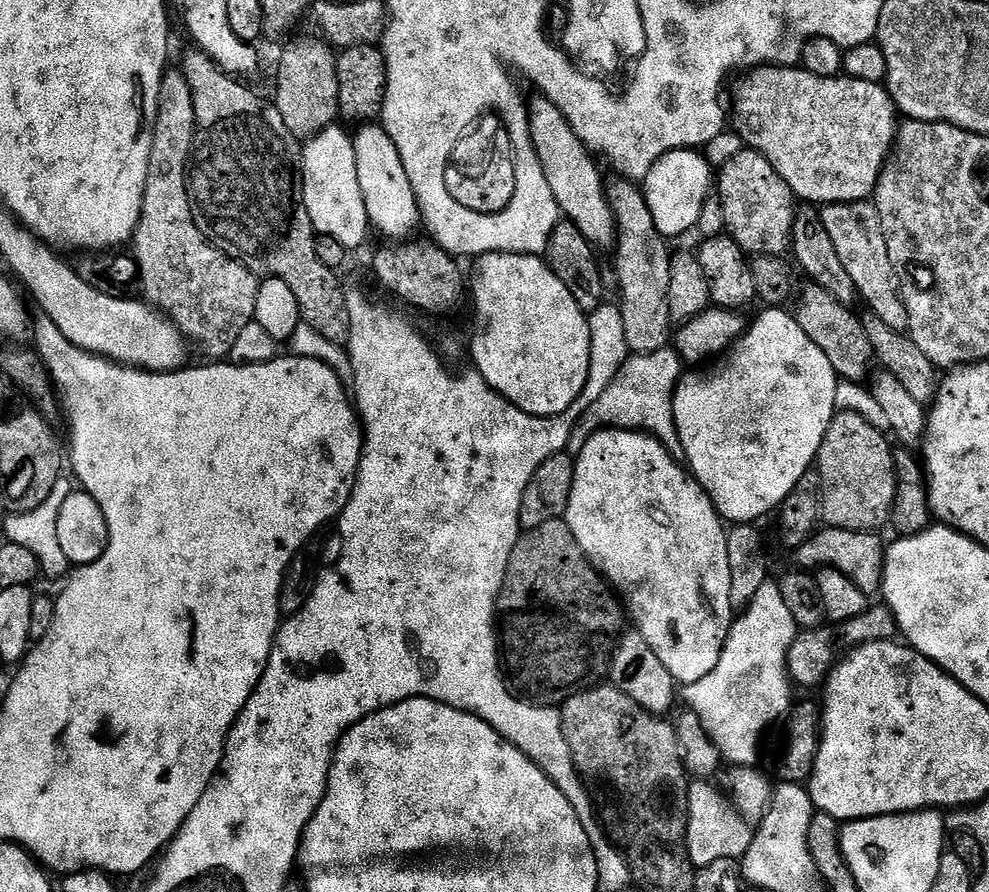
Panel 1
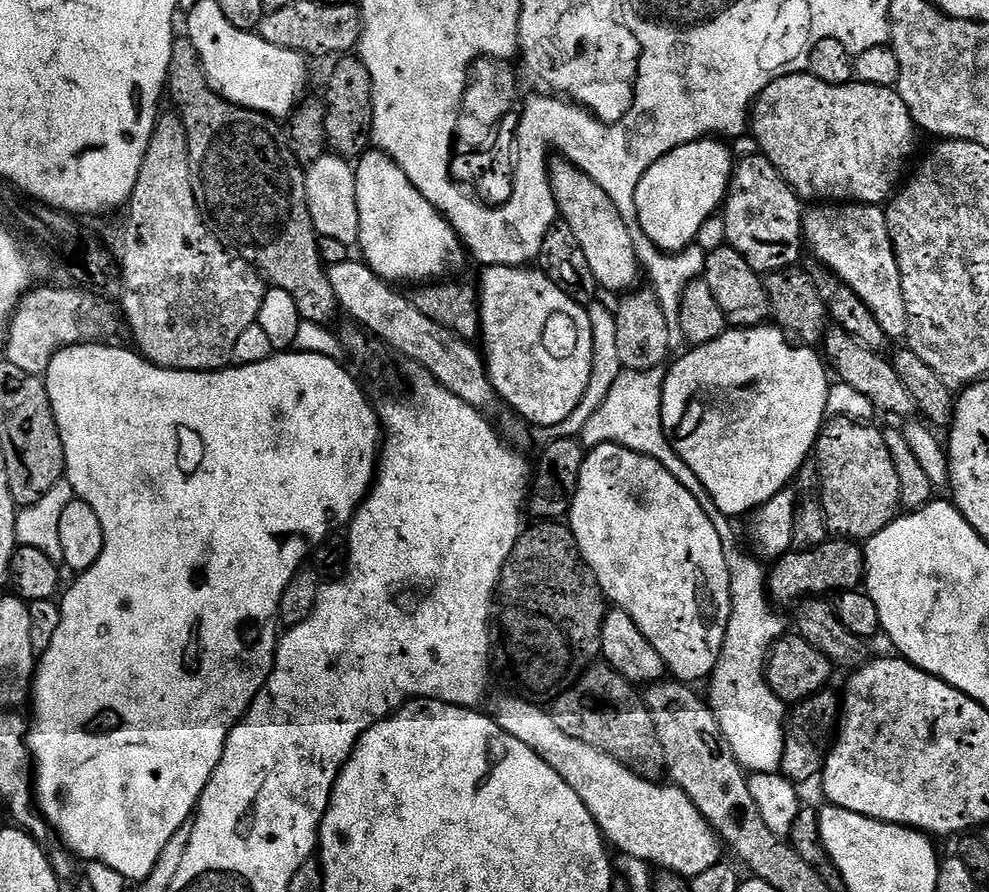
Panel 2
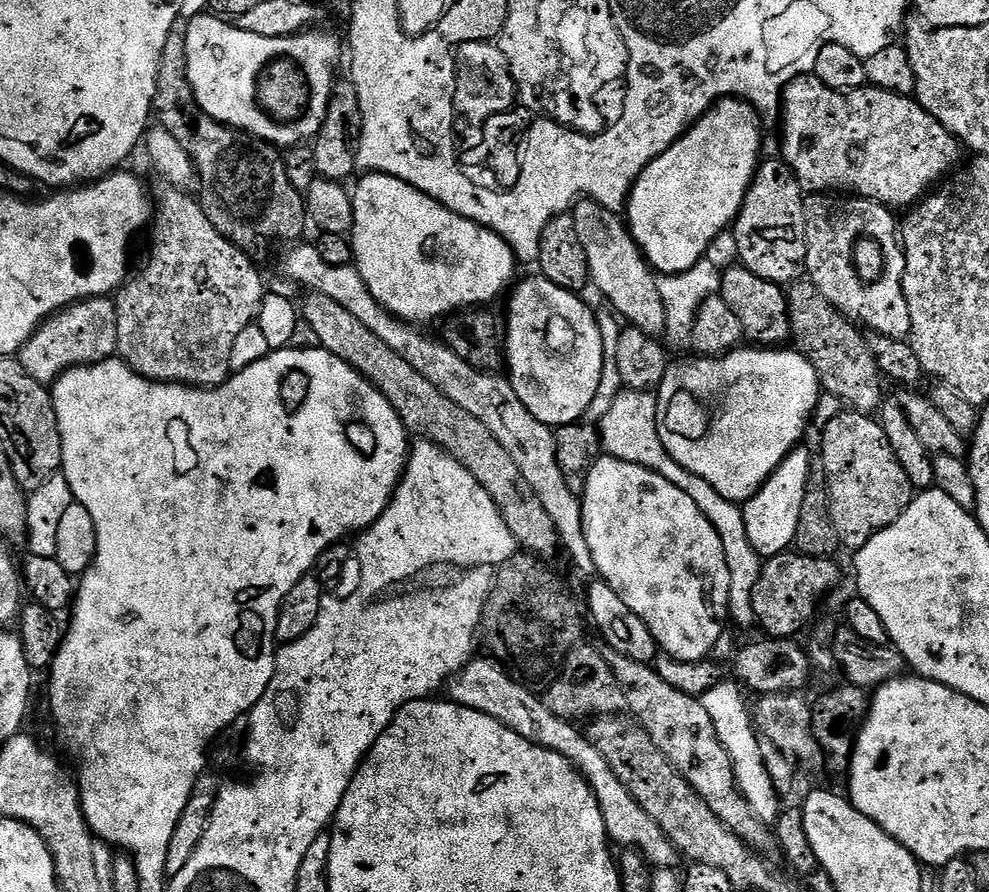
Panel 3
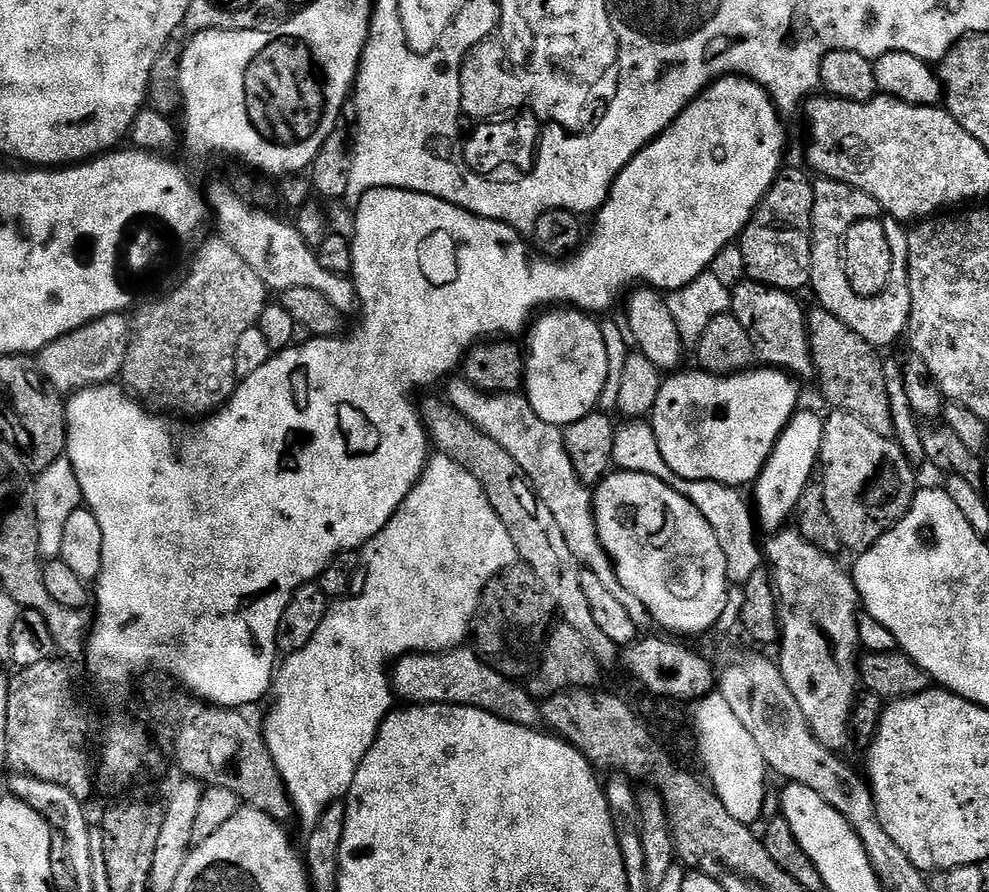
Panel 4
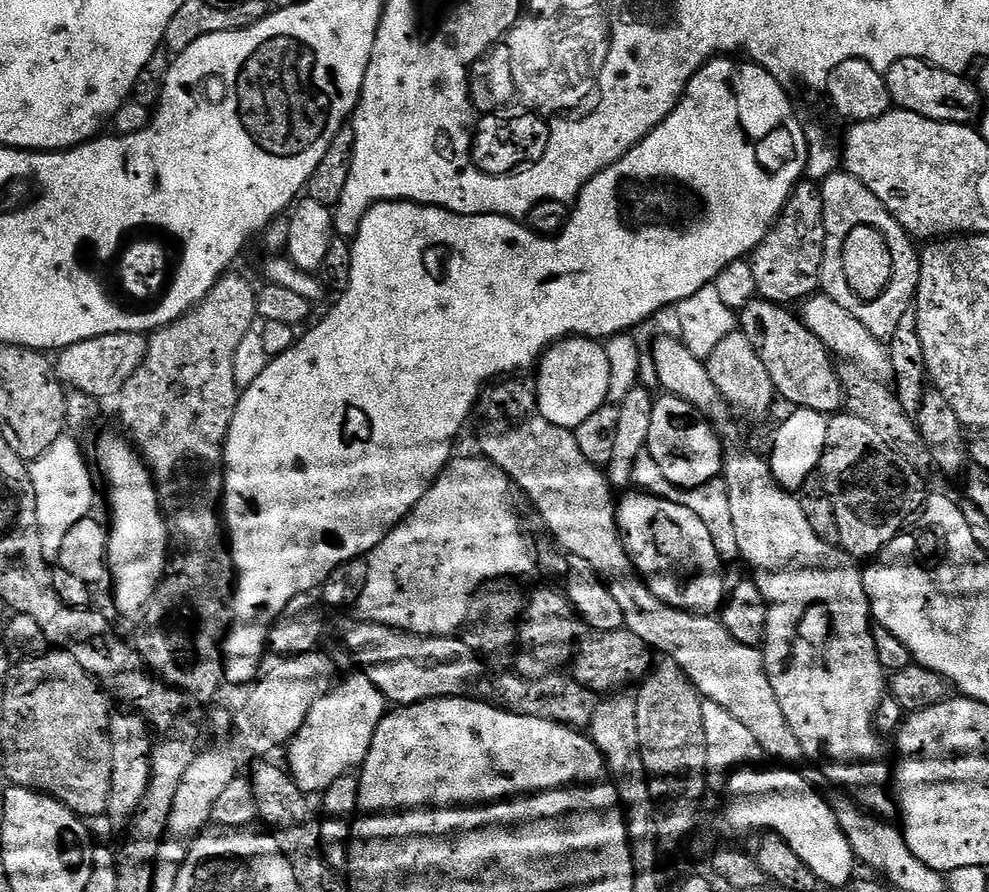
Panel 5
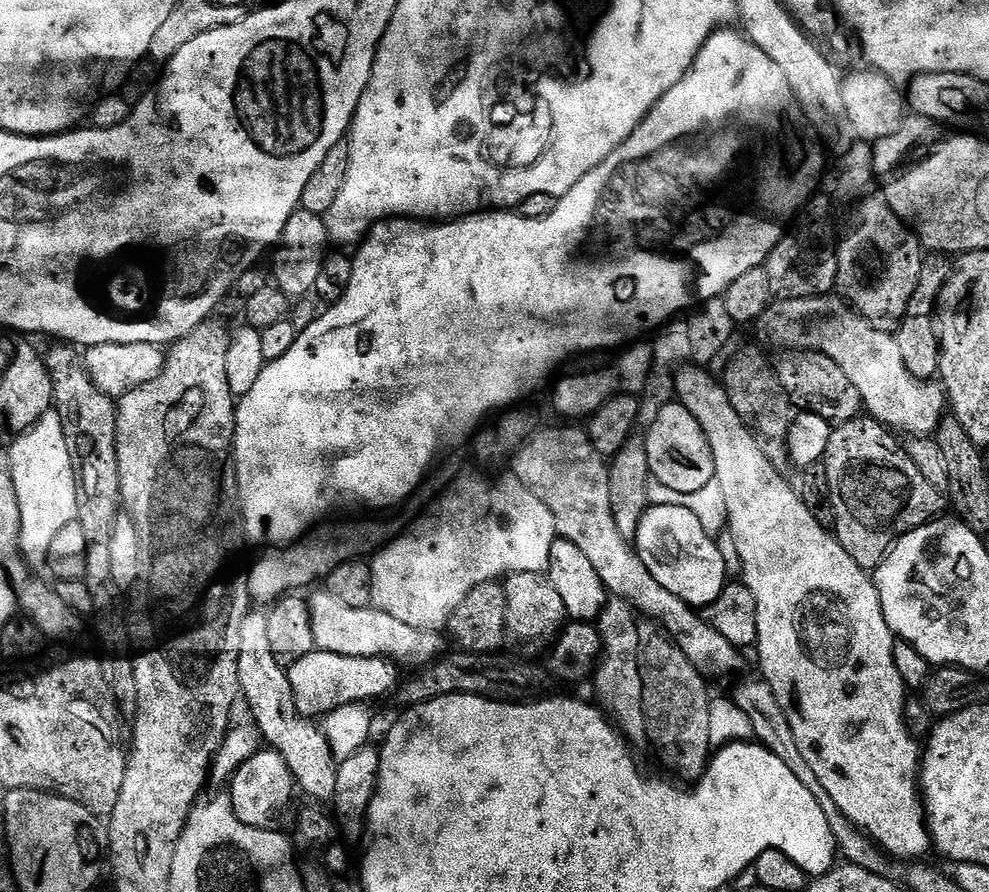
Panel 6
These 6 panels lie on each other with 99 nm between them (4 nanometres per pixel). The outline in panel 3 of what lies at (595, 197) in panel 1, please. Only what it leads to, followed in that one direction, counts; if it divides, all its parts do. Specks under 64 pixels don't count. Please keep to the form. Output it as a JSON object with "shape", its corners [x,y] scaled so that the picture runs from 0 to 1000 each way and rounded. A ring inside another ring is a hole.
{"shape":[[[583,224],[577,241],[580,258],[593,283],[598,317],[615,335],[614,344],[632,364],[647,368],[653,374],[666,378],[673,365],[672,344],[665,330],[664,306],[643,275],[628,239],[610,233],[604,224]]]}

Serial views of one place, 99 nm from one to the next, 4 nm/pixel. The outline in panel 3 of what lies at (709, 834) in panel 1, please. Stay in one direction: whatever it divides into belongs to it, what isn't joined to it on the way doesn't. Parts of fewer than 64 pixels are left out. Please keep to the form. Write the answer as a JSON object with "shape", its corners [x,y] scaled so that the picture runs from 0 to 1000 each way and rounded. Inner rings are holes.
{"shape":[[[478,738],[474,740],[467,752],[457,759],[451,776],[457,788],[483,796],[487,800],[508,809],[508,814],[520,818],[520,823],[524,823],[552,841],[560,841],[564,845],[568,845],[568,850],[577,854],[582,864],[589,870],[590,876],[599,882],[601,895],[609,908],[609,917],[615,932],[616,943],[620,947],[632,946],[635,951],[644,951],[663,973],[683,974],[685,972],[686,954],[683,947],[679,946],[674,935],[662,924],[660,917],[657,917],[657,913],[634,888],[633,881],[622,870],[621,863],[617,861],[617,855],[613,854],[613,850],[606,844],[606,841],[598,834],[592,822],[579,808],[564,805],[564,800],[556,797],[550,790],[549,784],[538,777],[541,775],[535,768],[517,762],[513,753],[496,739]]]}

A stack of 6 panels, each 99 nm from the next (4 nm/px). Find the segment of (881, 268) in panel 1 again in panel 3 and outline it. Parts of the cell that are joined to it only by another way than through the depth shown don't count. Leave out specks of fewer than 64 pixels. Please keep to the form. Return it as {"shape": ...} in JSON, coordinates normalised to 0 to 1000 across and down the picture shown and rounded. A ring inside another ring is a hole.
{"shape":[[[857,217],[818,219],[813,225],[815,309],[858,359],[873,359],[875,369],[896,374],[896,379],[918,381],[922,371],[920,343],[916,343],[914,328],[914,275],[908,263],[908,247],[902,242],[905,241],[885,224],[862,222]],[[870,262],[886,265],[900,289],[900,298],[906,298],[906,303],[900,303],[900,307],[894,309],[894,316],[882,323],[874,323],[859,298],[859,276]]]}

